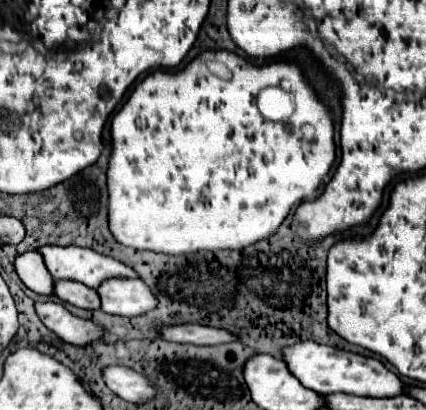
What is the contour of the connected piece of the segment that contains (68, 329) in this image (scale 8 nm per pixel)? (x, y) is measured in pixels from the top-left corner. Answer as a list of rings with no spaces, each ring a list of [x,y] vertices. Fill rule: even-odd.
[[[35,303],[35,311],[45,327],[49,327],[67,343],[87,345],[89,341],[99,341],[103,335],[103,329],[99,329],[91,321],[71,315],[61,303]]]

